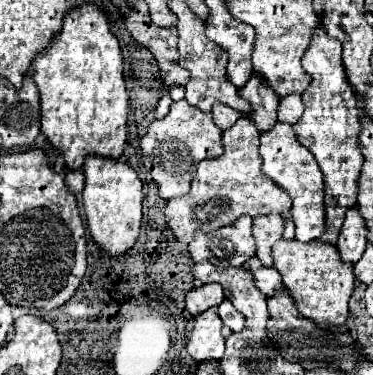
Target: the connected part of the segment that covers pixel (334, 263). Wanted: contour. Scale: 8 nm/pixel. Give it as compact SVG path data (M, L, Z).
M280 240L272 248L274 268L280 272L290 298L294 300L302 318L312 320L314 324L332 324L340 326L348 318L348 300L354 290L354 272L352 264L340 260L336 246L328 242L310 242L302 244L298 240Z

